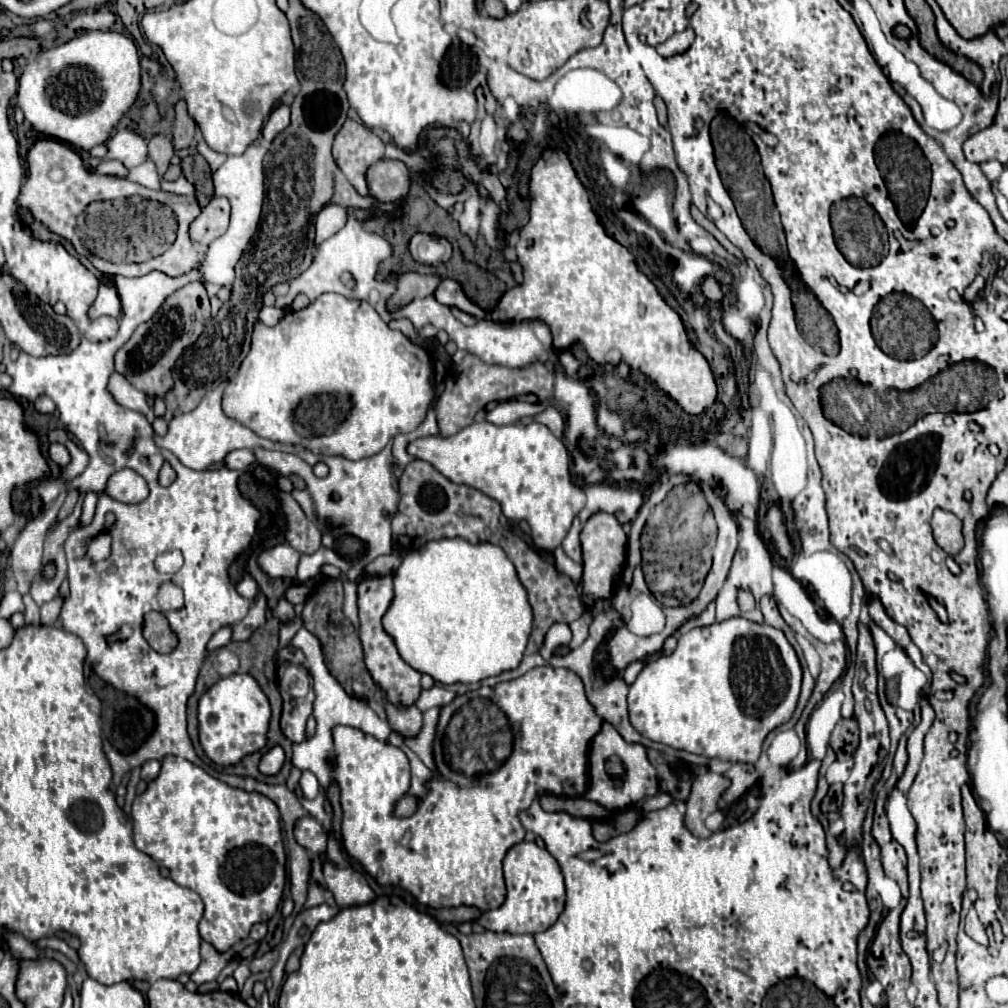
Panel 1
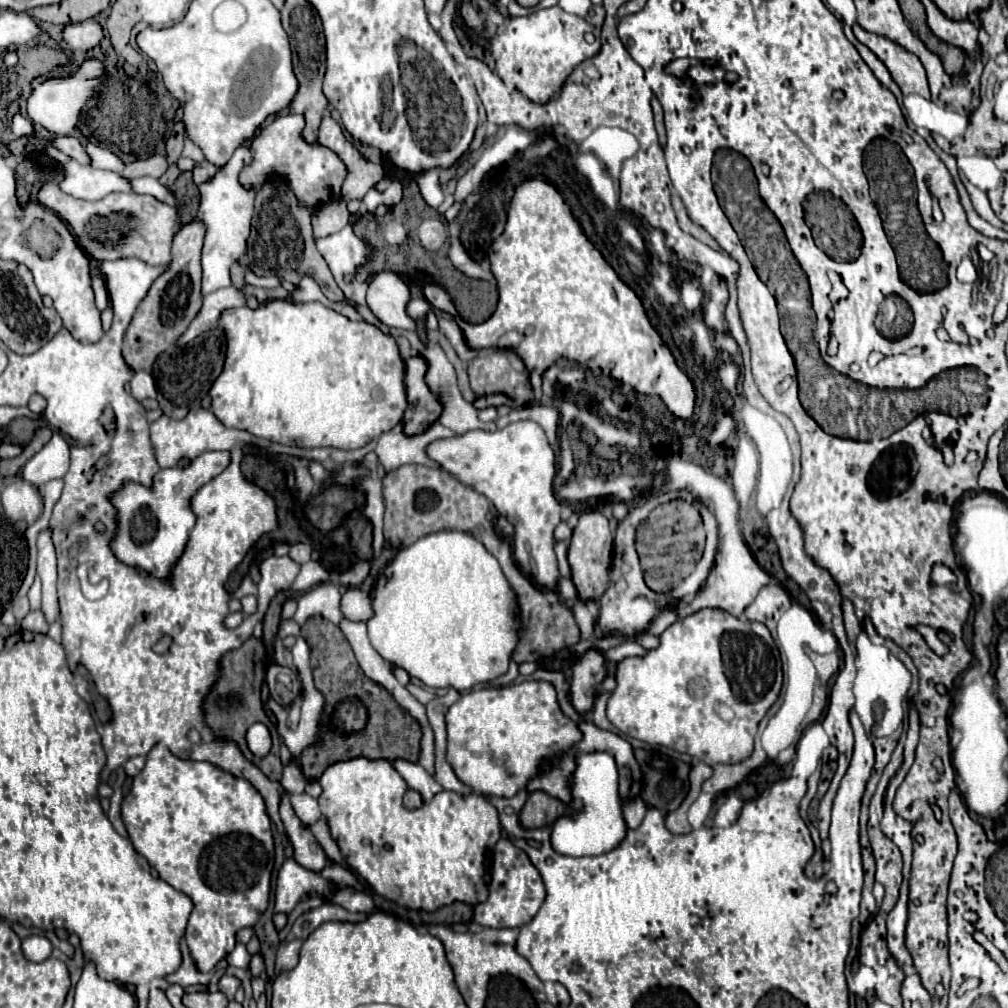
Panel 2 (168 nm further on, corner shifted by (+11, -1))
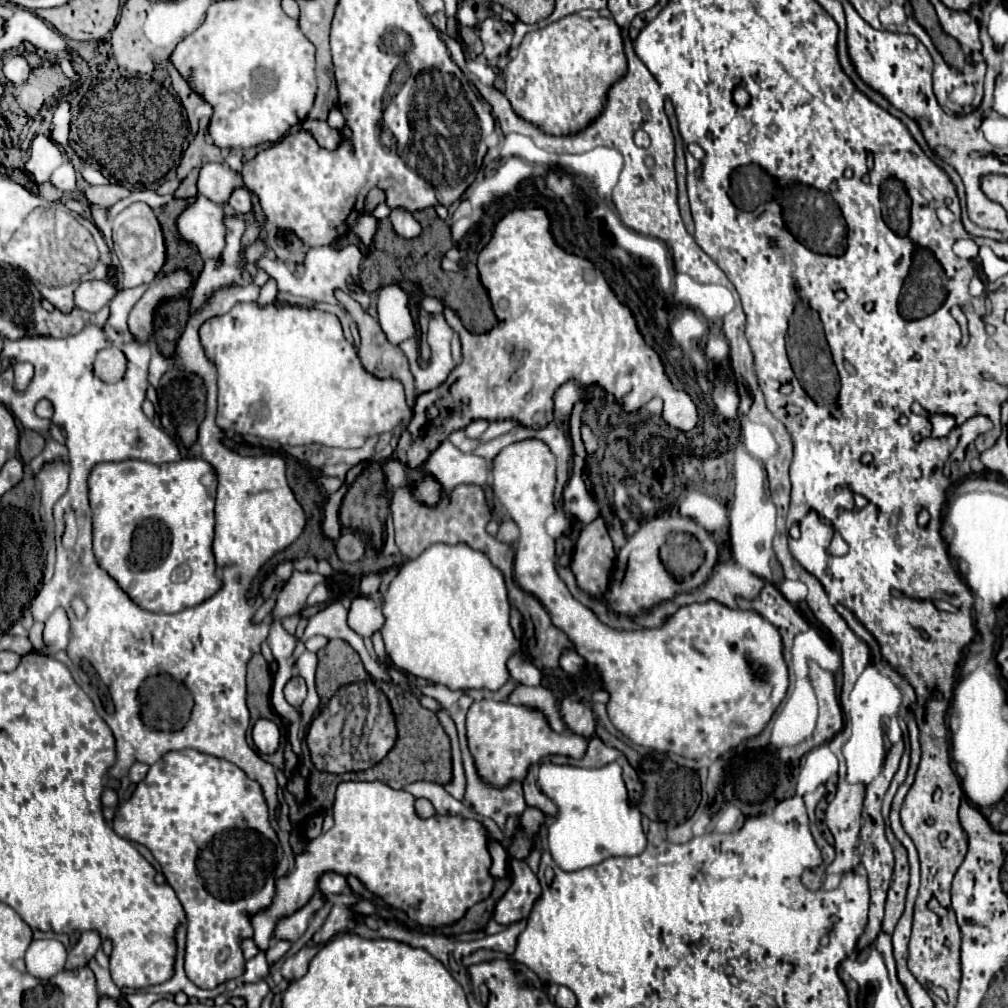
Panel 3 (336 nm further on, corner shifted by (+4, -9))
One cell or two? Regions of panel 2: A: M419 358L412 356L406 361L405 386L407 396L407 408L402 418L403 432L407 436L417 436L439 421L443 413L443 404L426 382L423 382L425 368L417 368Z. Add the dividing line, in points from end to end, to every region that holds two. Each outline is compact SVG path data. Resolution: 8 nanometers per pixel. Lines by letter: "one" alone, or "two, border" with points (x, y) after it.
A: one

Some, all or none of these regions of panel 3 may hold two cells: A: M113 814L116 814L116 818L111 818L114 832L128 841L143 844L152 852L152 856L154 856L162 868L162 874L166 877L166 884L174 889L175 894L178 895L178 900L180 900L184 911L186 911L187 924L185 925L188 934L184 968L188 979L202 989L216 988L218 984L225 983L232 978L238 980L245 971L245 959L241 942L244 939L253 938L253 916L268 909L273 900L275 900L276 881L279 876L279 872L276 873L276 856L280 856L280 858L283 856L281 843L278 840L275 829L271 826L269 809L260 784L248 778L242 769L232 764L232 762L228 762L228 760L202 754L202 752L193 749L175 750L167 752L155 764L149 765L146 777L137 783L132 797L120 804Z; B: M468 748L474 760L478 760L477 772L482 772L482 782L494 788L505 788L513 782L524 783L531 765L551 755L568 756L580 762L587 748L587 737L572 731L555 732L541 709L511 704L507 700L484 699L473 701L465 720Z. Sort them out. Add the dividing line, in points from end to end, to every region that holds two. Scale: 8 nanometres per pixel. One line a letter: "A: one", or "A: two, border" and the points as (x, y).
A: one
B: one

